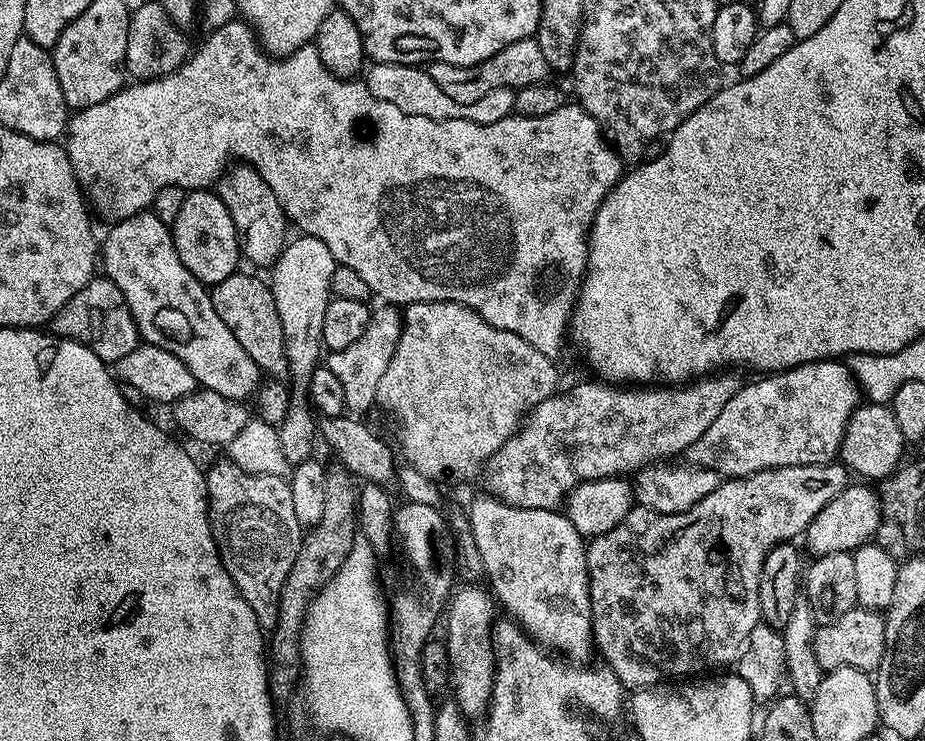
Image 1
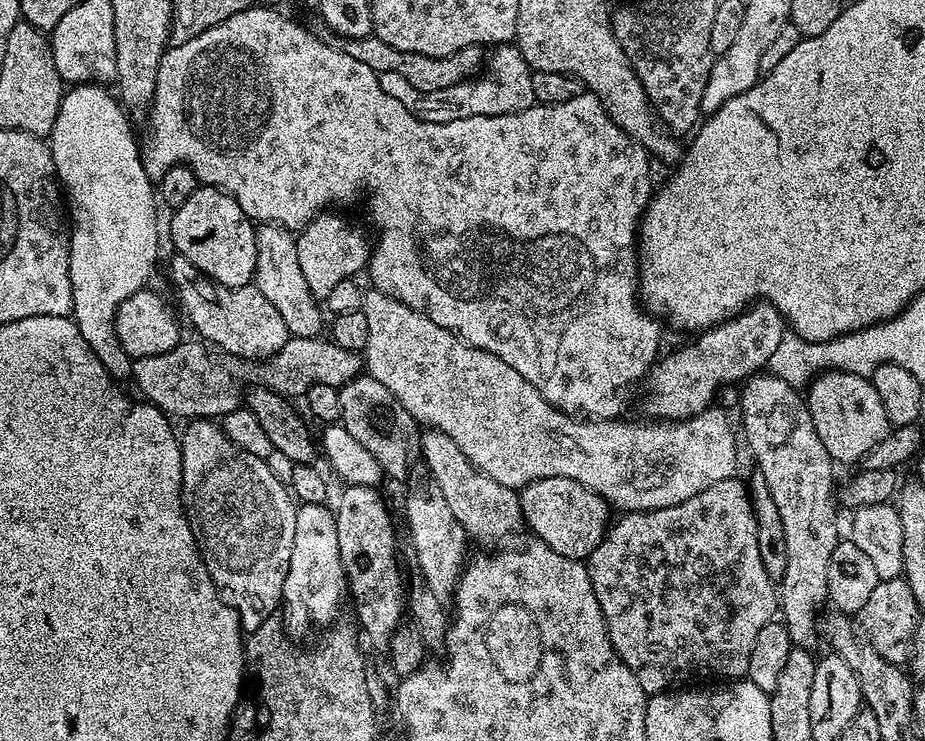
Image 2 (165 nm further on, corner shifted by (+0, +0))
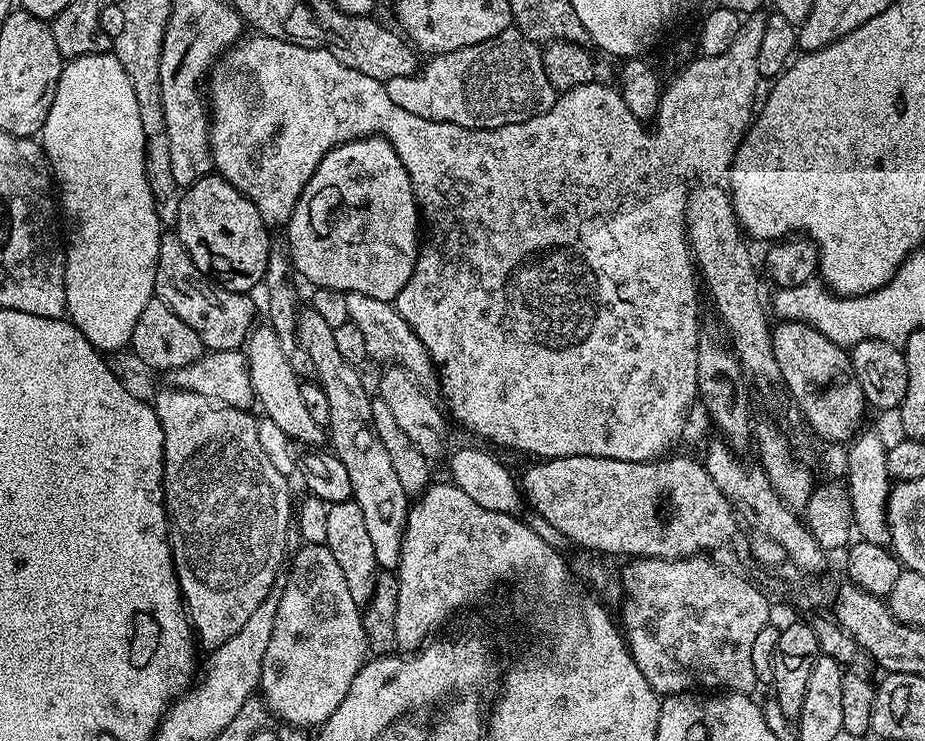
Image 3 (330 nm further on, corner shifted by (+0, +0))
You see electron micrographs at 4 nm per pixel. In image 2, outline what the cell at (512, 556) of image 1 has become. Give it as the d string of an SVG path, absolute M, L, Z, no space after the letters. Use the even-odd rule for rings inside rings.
M424 430L420 433L419 455L428 467L436 489L446 498L446 506L458 518L464 527L465 537L481 540L484 544L492 544L503 538L507 532L516 532L522 528L520 515L520 496L515 488L502 486L502 482L494 482L485 472L478 469L454 446L454 442L446 434L435 430Z

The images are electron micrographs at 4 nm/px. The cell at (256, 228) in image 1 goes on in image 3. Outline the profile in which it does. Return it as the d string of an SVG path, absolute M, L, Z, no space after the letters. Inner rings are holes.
M304 306L301 312L299 309L294 323L298 342L314 361L316 380L326 394L326 402L330 402L330 422L326 426L330 433L330 444L332 440L330 448L342 466L346 466L352 499L356 501L358 510L362 510L370 543L374 545L377 569L394 570L400 565L410 497L406 490L402 490L402 482L398 482L398 473L390 463L386 446L382 446L382 438L378 438L378 430L374 430L373 397L368 396L368 388L360 377L361 369L342 358L334 343L334 328L319 317L318 310Z

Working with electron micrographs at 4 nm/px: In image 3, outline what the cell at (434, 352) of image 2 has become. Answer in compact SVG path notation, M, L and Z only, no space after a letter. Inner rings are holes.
M345 292L346 310L348 319L358 330L362 330L364 341L366 341L366 350L368 351L368 360L381 360L381 365L404 368L406 371L415 376L421 382L427 382L434 376L434 365L432 357L428 355L426 346L414 334L414 330L398 314L398 310L389 301L370 298L370 294L358 294L357 292Z

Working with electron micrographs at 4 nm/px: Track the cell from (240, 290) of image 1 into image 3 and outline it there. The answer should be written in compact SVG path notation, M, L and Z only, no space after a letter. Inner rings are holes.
M161 231L154 274L155 299L166 302L166 306L170 306L170 310L174 310L174 314L178 314L178 318L182 318L182 322L186 322L186 326L202 338L208 352L235 352L247 341L249 332L257 323L256 304L251 300L253 297L226 290L201 276L175 231Z

